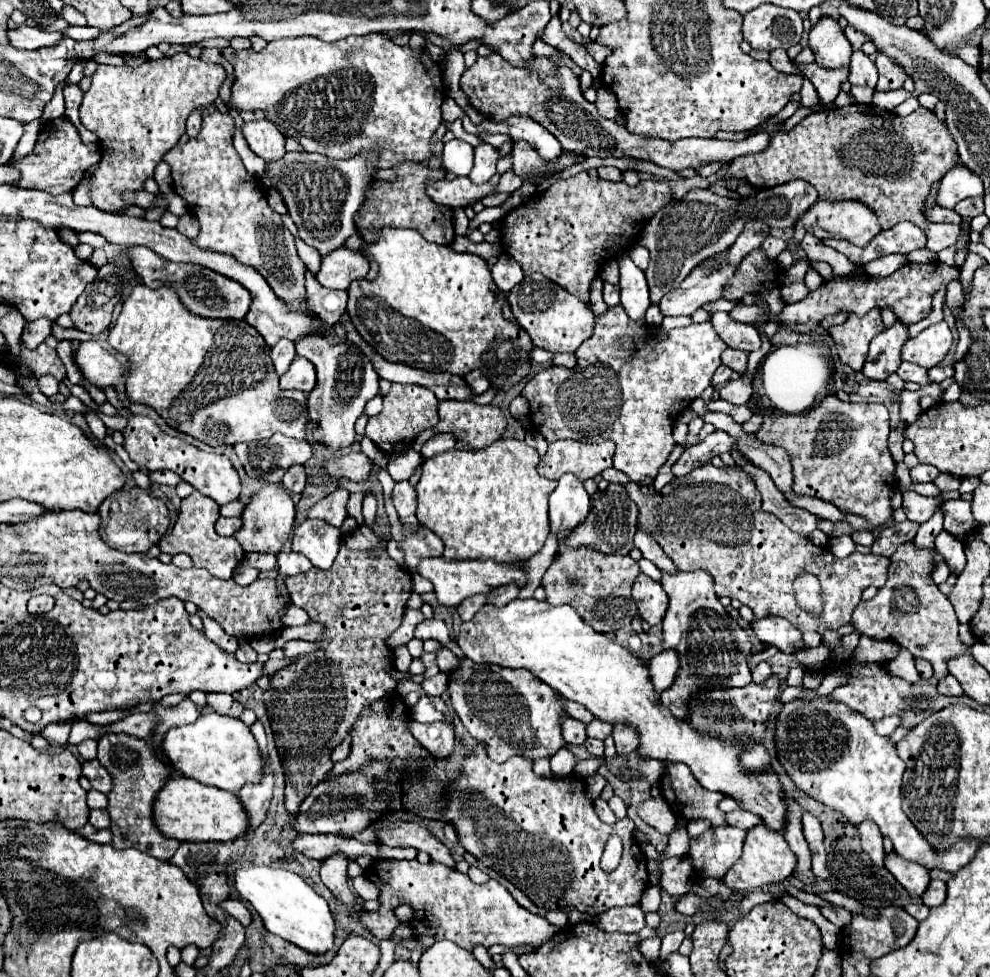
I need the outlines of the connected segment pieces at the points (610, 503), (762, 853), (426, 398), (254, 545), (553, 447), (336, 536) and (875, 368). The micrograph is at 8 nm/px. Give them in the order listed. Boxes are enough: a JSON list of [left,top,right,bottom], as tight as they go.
[[566,485,638,555],[724,825,796,891],[366,383,438,455],[234,483,294,553],[538,439,614,481],[292,519,340,569],[862,321,908,381]]

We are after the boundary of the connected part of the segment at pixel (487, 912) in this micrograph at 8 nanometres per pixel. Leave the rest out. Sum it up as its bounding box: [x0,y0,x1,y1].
[354,859,556,951]

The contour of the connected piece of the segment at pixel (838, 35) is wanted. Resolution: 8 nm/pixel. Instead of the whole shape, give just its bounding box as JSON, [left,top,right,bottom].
[808,17,852,69]

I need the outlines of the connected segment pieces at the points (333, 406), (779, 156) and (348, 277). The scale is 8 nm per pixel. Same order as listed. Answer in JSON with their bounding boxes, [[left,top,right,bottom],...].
[[296,335,378,449],[724,103,960,253],[316,247,368,291]]

